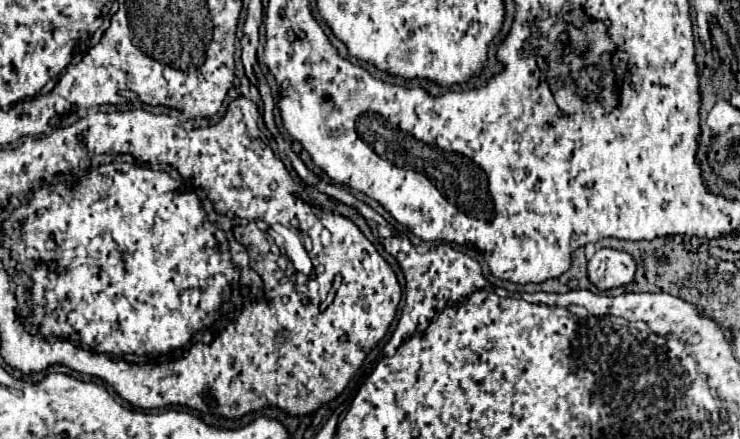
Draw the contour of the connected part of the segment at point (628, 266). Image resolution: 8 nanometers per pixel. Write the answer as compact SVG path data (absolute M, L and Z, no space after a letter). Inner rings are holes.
M599 249L587 263L589 281L595 283L601 291L627 285L633 281L635 269L635 259L625 251L615 249Z

